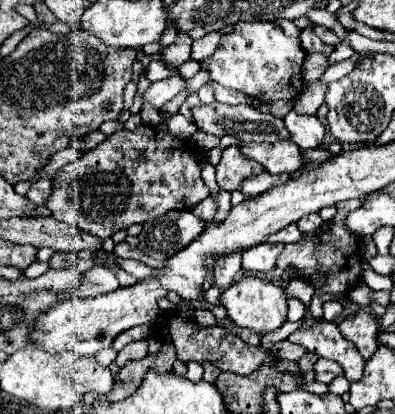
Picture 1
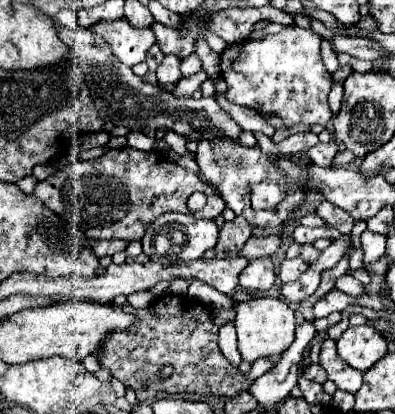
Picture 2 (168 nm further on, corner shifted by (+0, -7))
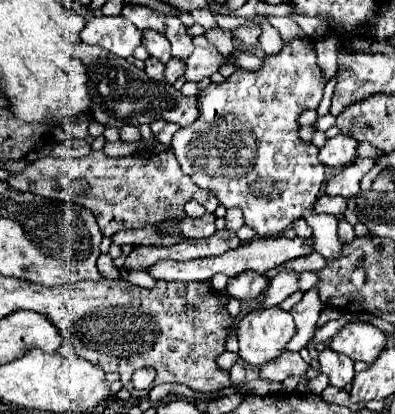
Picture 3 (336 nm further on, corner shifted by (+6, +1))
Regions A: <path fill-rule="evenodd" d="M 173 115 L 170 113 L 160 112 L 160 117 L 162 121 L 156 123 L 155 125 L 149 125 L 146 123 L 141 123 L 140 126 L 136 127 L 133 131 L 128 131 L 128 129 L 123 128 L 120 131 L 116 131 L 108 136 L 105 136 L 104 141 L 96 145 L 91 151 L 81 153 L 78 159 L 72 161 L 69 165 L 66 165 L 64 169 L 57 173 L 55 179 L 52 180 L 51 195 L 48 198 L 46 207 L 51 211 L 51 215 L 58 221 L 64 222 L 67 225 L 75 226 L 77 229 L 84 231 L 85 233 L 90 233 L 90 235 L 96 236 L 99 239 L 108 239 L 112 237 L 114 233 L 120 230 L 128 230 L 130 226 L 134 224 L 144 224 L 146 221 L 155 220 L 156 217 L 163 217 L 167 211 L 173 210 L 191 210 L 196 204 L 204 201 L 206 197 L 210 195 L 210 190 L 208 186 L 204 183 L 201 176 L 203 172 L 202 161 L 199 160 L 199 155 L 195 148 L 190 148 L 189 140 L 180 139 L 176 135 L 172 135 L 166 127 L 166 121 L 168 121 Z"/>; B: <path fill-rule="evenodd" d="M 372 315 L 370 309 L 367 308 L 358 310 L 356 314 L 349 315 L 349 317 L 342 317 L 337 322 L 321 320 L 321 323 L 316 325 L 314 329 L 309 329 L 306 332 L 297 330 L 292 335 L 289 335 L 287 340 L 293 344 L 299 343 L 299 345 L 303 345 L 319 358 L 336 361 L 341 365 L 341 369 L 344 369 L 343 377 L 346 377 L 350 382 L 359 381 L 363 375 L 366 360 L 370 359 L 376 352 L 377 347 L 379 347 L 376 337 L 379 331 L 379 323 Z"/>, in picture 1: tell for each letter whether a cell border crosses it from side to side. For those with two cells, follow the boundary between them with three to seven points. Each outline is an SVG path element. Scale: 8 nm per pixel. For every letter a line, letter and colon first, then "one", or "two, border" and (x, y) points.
A: one
B: two, border (338, 321), (339, 330), (365, 360)

